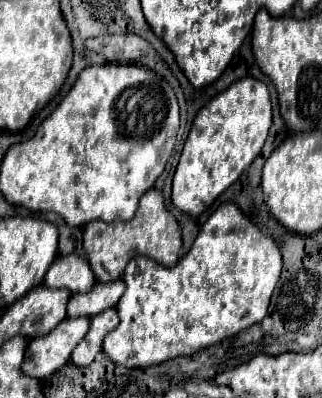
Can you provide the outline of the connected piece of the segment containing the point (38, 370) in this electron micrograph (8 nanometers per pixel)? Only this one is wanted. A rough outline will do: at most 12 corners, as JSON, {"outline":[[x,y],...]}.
{"outline":[[67,317],[31,339],[23,373],[51,377],[89,331],[89,317]]}

